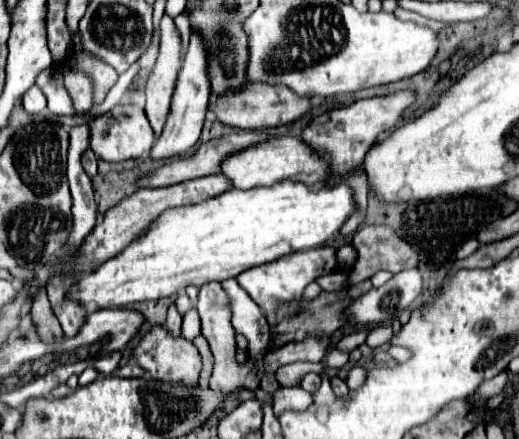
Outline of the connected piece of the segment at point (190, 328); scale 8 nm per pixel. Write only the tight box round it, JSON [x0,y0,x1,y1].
[183,310,201,340]

